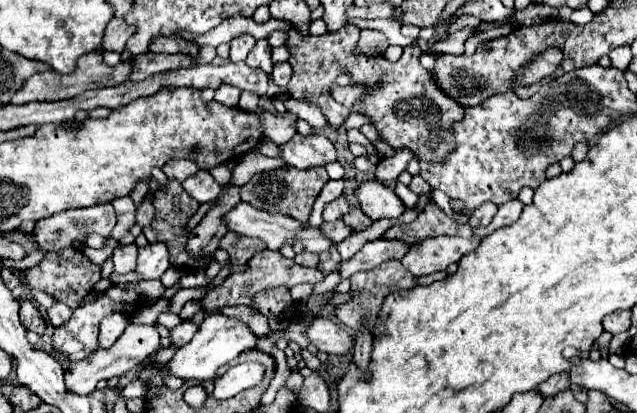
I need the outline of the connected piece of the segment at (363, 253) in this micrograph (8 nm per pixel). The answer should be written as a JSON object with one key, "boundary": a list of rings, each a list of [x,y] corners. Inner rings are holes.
{"boundary":[[[396,238],[392,240],[372,240],[372,242],[366,242],[350,260],[342,262],[340,266],[340,274],[342,278],[350,278],[354,272],[358,270],[372,270],[374,266],[386,262],[386,260],[402,260],[404,254],[412,248],[414,244],[406,244],[406,242],[400,242]]]}

